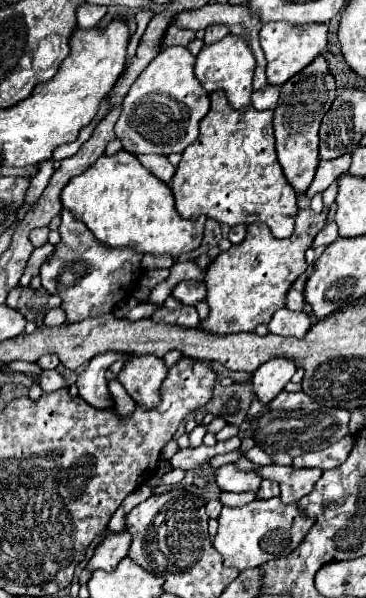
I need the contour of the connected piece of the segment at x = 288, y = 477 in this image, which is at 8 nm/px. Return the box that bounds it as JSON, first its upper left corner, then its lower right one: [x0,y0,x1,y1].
[233,457,323,503]

